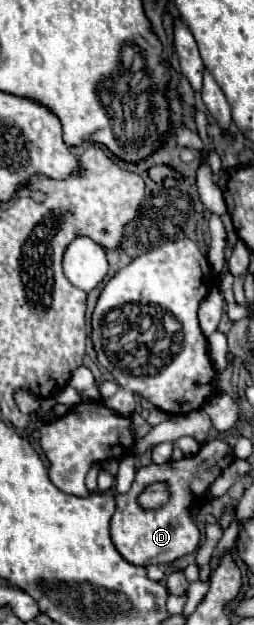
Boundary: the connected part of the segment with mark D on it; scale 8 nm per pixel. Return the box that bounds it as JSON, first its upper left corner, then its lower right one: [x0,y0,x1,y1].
[111,439,233,567]

